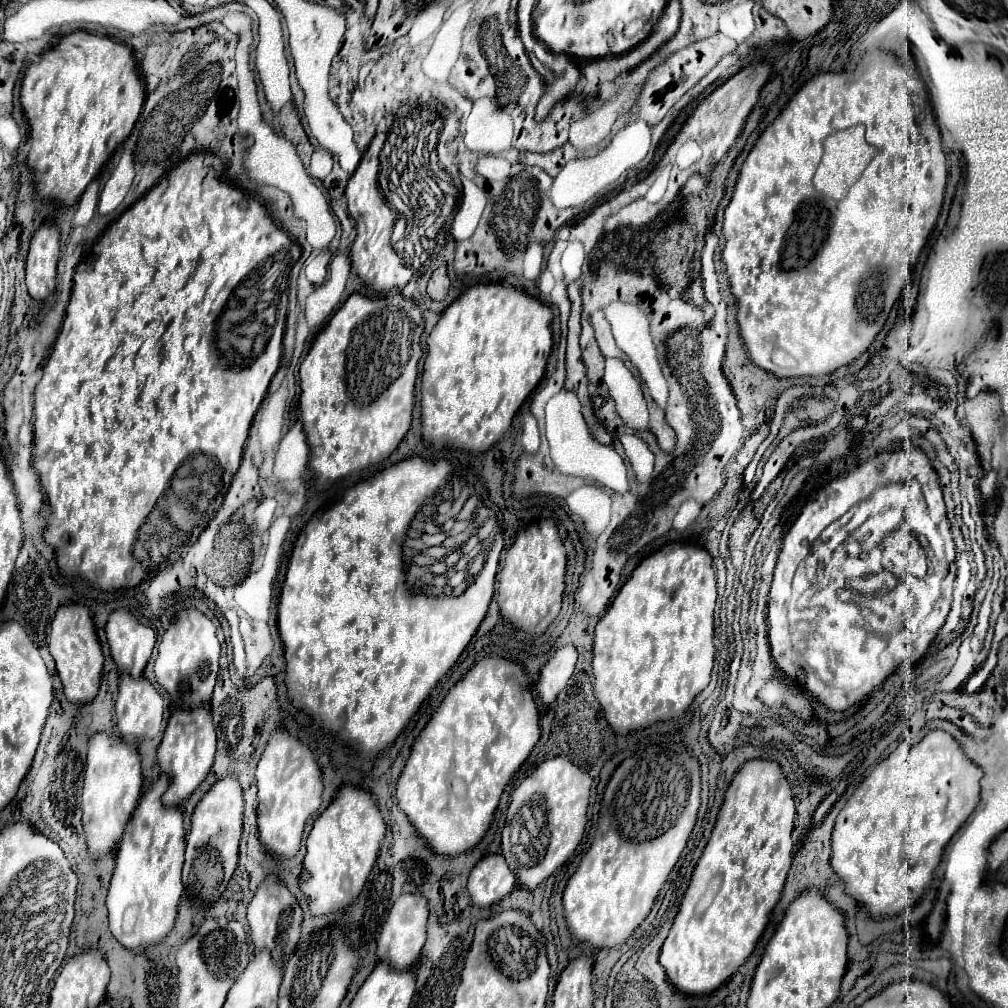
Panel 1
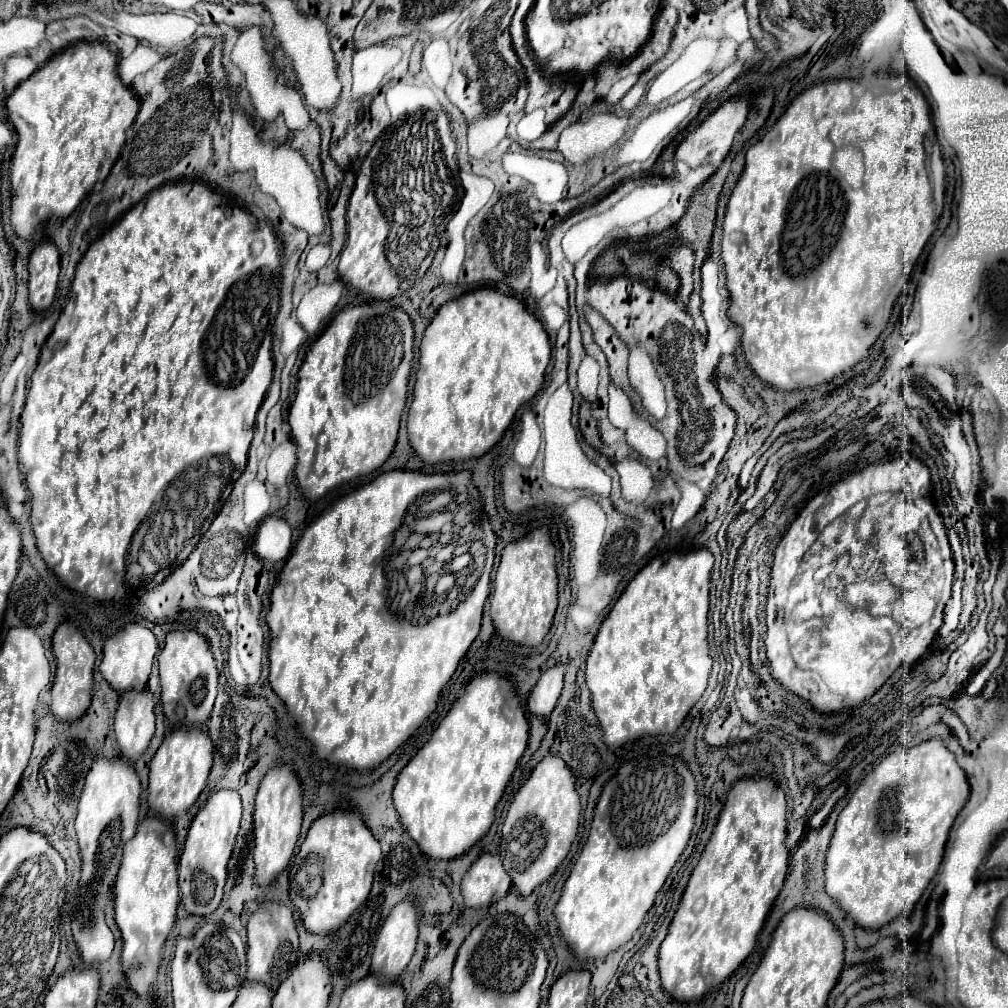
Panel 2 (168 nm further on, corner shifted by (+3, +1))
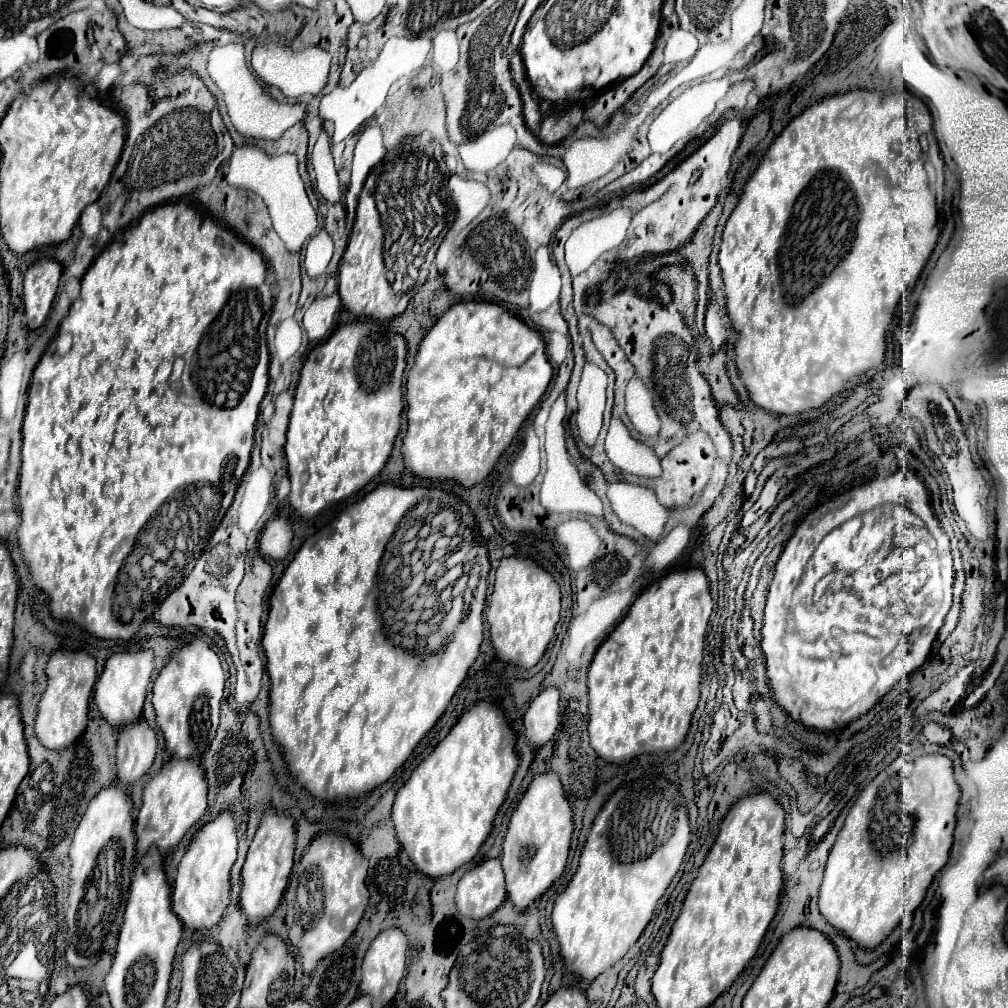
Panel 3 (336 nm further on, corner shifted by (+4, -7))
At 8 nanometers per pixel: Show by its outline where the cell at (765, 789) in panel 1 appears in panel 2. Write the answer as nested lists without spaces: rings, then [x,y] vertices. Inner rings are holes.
[[[741,779],[731,787],[725,807],[713,829],[713,835],[697,867],[691,873],[679,909],[669,925],[669,933],[659,949],[661,987],[675,1001],[687,1003],[701,999],[705,993],[723,983],[753,953],[757,945],[757,935],[787,875],[789,849],[785,847],[787,837],[785,813],[787,813],[785,793],[769,779]]]

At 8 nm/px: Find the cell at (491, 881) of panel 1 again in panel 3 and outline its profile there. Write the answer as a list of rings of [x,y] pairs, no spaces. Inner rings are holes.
[[[488,859],[466,871],[458,881],[456,907],[470,919],[492,915],[506,899],[504,873],[500,859]]]

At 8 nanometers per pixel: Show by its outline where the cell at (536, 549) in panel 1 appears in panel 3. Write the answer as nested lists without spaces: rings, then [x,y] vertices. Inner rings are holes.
[[[504,557],[496,569],[494,593],[486,611],[486,621],[490,625],[490,637],[492,645],[496,647],[496,655],[506,663],[514,663],[524,669],[534,667],[542,659],[554,635],[558,619],[560,587],[554,577],[532,559]]]

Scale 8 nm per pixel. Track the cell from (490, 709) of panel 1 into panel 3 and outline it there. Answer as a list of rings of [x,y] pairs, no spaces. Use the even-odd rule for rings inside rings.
[[[478,701],[412,771],[392,805],[398,841],[422,875],[450,875],[472,861],[492,831],[494,817],[506,799],[516,769],[516,733],[502,707]]]

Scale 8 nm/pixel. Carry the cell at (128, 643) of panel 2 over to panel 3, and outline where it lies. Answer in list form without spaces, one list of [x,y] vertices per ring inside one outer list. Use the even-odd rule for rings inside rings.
[[[140,649],[136,653],[116,653],[108,657],[104,671],[96,681],[94,701],[102,717],[112,727],[124,727],[126,723],[132,723],[142,715],[142,705],[146,699],[152,671],[154,671],[154,651],[152,649]]]

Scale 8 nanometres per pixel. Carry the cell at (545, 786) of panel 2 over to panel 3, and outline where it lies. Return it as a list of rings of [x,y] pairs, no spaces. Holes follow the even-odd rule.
[[[556,773],[534,775],[528,791],[510,817],[502,843],[502,869],[506,875],[508,899],[518,909],[526,909],[562,875],[570,851],[572,833],[572,807],[564,795],[560,777]]]

